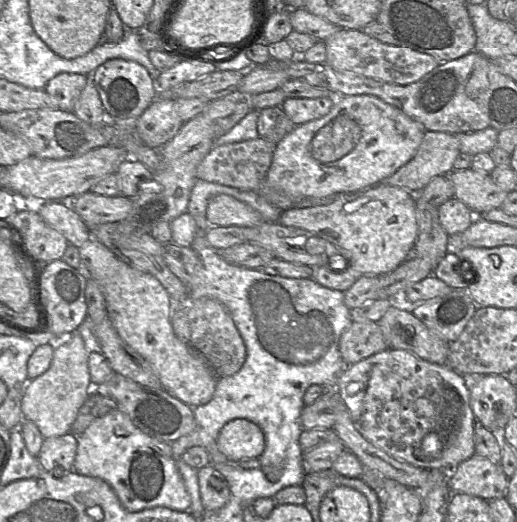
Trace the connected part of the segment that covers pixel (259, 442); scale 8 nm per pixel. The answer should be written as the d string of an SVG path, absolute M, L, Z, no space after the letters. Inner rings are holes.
M237 418L227 422L217 438L217 448L228 460L259 458L265 450L265 435L254 422Z

